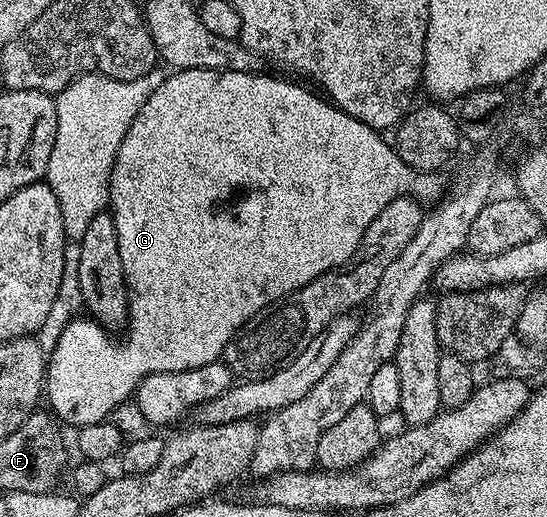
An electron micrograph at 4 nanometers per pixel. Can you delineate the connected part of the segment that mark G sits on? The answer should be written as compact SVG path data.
M176 69L173 70L162 81L162 85L158 85L158 89L154 89L154 93L150 93L148 100L142 105L142 109L134 117L134 121L130 125L130 129L126 129L126 137L122 137L122 145L118 149L118 155L114 161L114 167L110 173L110 185L108 186L108 207L112 212L114 219L114 229L118 231L118 253L122 253L122 269L126 277L126 285L128 286L128 326L126 334L123 336L124 343L115 343L113 336L105 331L95 319L91 317L75 317L62 329L61 336L58 337L57 344L50 352L46 359L46 403L50 408L51 414L55 416L61 424L69 423L72 429L79 429L86 425L94 425L95 423L105 422L109 418L108 415L115 409L119 403L124 403L133 398L136 393L136 387L147 375L154 373L174 373L175 371L185 371L186 369L198 369L202 365L210 365L217 362L223 356L226 345L235 337L242 329L242 325L246 325L246 321L250 321L250 317L254 317L254 313L258 313L266 305L270 305L274 301L283 299L285 295L294 293L298 289L302 289L302 285L306 285L314 277L318 277L323 271L330 271L333 267L340 267L348 261L358 249L358 245L362 241L362 237L366 233L366 229L370 225L370 221L374 221L374 217L378 217L378 213L382 213L382 209L386 209L386 205L390 205L390 201L401 197L415 196L421 204L432 205L437 202L445 194L446 183L444 187L443 174L440 173L417 173L411 167L406 165L406 161L402 161L402 157L398 157L395 146L391 142L384 140L385 136L381 132L376 131L370 125L366 125L362 121L358 121L354 117L350 117L335 103L327 98L321 97L315 90L307 91L304 87L299 87L296 83L291 83L288 79L275 79L272 75L264 75L265 73L257 73L247 71L246 73L234 73L233 71L211 71L210 69L186 69L185 71Z

